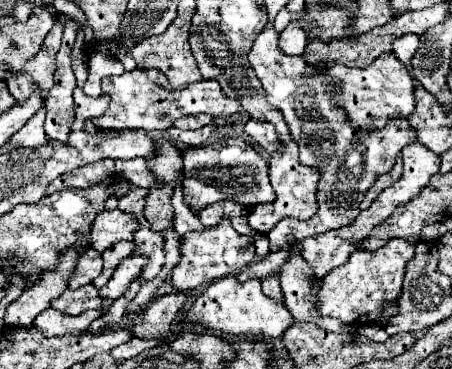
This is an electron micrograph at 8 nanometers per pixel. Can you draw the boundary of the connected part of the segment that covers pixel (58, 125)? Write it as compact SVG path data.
M68 22L62 38L62 46L56 58L54 86L46 96L46 124L44 130L48 138L66 142L70 136L70 124L74 120L74 72L70 66L70 52L76 40L76 24Z

